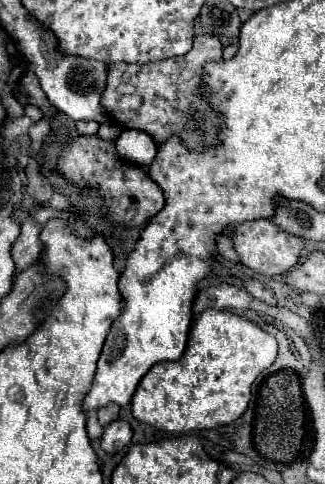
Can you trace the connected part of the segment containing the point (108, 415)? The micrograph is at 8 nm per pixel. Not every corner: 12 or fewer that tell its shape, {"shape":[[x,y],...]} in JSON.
{"shape":[[117,404],[101,408],[97,412],[99,424],[107,426],[117,420]]}

